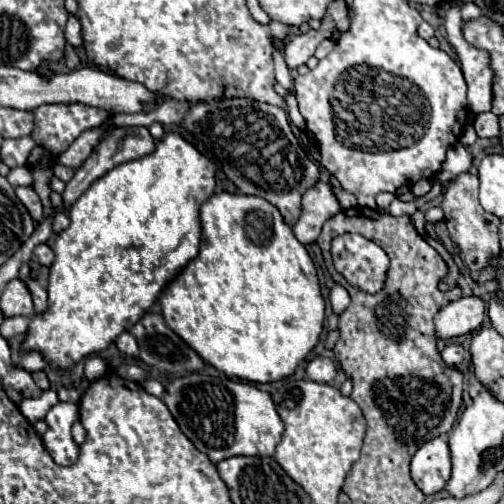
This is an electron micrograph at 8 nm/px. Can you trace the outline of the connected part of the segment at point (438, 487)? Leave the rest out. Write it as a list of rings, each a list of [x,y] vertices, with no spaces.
[[[440,435],[424,443],[412,457],[410,473],[414,483],[424,495],[432,495],[444,489],[450,479],[450,449],[448,437]]]

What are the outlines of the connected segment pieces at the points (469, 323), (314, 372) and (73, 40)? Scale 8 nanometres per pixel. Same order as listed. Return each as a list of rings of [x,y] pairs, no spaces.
[[[462,297],[442,307],[434,317],[436,337],[442,341],[466,335],[482,327],[486,321],[486,307],[480,297]]]
[[[316,355],[308,365],[306,365],[306,375],[312,381],[328,383],[336,377],[336,363],[324,355]]]
[[[68,15],[68,23],[66,23],[64,35],[66,35],[66,41],[70,45],[74,45],[74,47],[82,45],[82,29],[80,29],[80,23],[78,23],[78,19],[74,15]]]

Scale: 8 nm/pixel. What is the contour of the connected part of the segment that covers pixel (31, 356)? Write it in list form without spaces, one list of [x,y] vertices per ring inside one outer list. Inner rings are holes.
[[[28,353],[28,355],[22,357],[22,361],[20,361],[16,367],[24,369],[24,371],[28,371],[28,373],[34,373],[34,371],[44,369],[44,367],[46,367],[46,361],[44,361],[42,355],[38,355],[38,353]]]

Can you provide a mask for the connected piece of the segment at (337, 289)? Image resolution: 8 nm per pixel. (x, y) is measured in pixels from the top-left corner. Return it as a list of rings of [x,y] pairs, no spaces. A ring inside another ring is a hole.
[[[334,285],[332,291],[330,291],[330,305],[332,305],[332,311],[334,311],[336,315],[340,315],[340,313],[348,307],[348,303],[350,303],[350,297],[348,297],[346,289],[344,289],[342,285]]]

